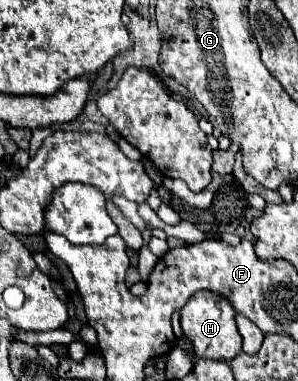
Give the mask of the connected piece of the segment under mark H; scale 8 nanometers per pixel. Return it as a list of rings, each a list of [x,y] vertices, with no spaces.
[[[198,291],[198,293],[194,293],[194,297],[190,297],[190,301],[182,307],[180,315],[182,315],[182,319],[180,319],[182,321],[182,331],[192,341],[194,351],[196,351],[198,357],[230,361],[240,353],[242,337],[236,329],[234,307],[220,293],[216,293],[216,291]]]

